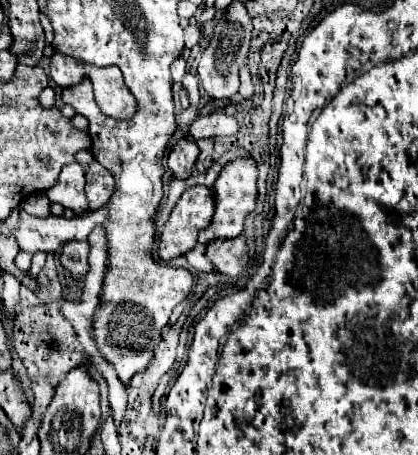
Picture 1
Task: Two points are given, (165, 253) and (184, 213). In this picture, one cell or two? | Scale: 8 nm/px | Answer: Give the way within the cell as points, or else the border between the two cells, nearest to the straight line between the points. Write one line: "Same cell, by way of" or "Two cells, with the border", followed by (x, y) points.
Same cell, by way of (166, 253), (168, 236), (179, 223)

